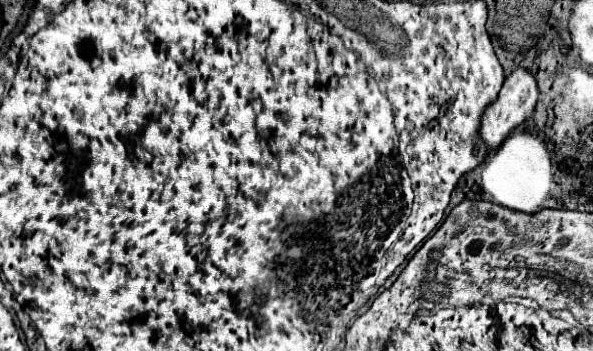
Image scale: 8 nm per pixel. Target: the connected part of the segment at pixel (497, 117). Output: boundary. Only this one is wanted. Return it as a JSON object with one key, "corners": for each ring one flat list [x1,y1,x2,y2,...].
{"corners":[[515,69,513,75,505,79,495,103,491,103,485,109,483,119,481,119,481,139,489,145,489,149,497,149,505,141,505,137,513,133,513,129,517,129,527,119,531,119,535,113,537,101,539,101,539,85,537,85,535,75,529,69]]}

